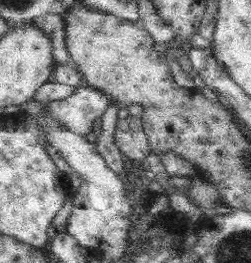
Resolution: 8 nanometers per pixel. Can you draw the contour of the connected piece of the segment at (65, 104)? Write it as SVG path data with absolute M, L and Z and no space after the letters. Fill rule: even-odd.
M84 84L72 97L48 103L47 110L50 117L61 125L86 136L94 132L96 120L105 116L111 99L109 95Z

